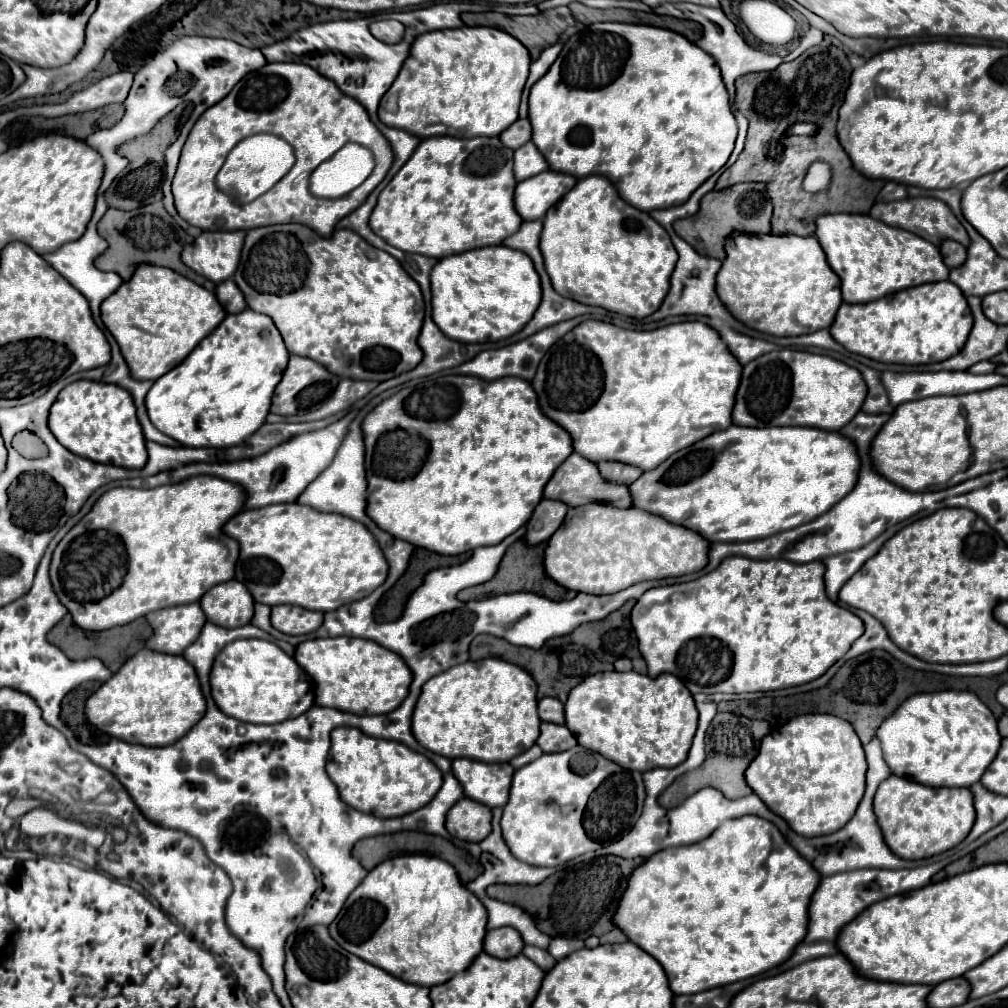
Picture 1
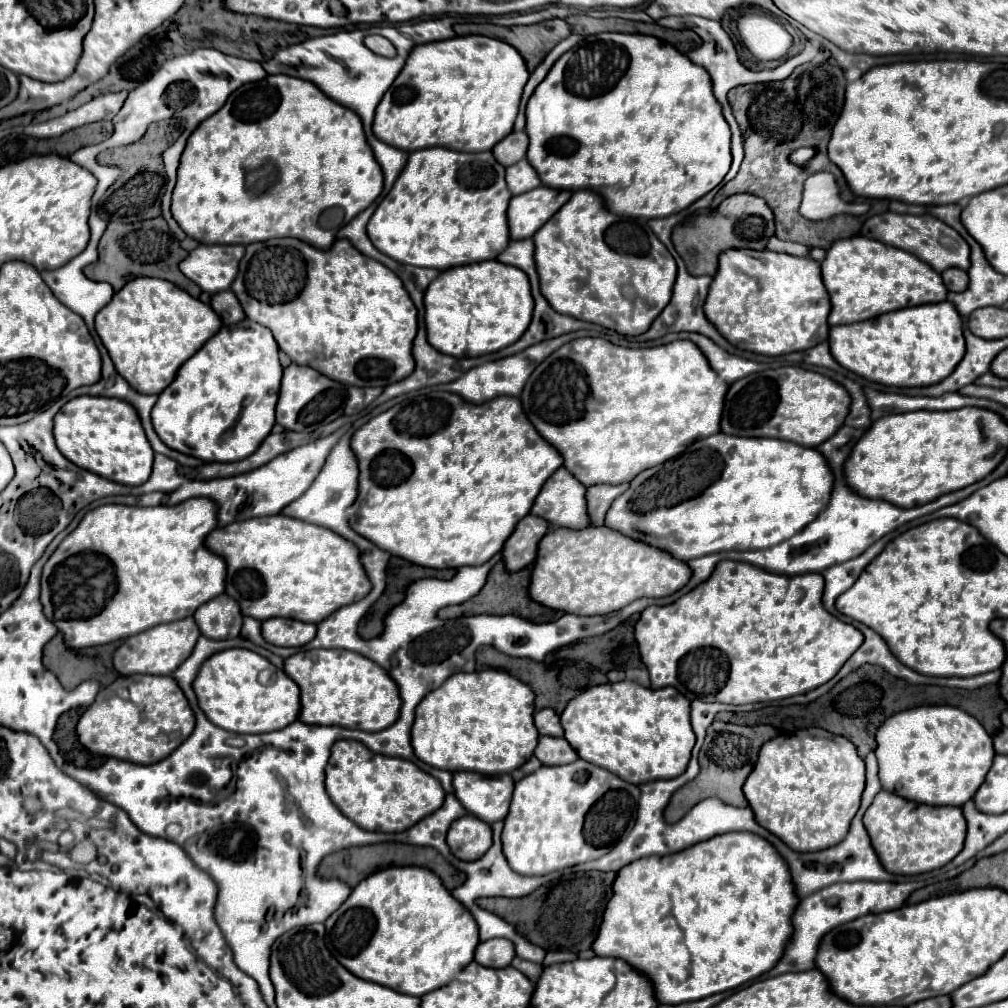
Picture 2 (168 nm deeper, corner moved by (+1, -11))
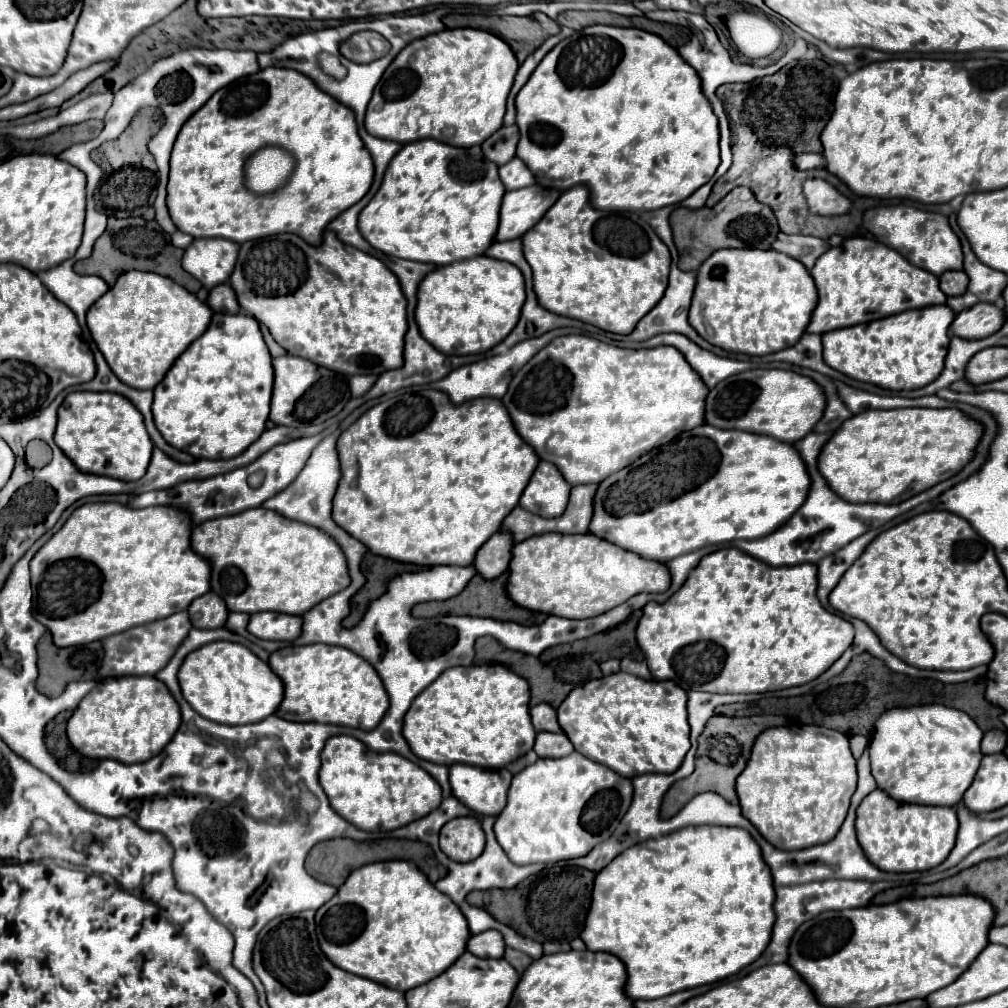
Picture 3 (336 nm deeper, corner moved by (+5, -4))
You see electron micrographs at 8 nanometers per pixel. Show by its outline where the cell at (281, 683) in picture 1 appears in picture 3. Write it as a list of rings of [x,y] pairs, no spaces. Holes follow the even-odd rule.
[[[214,641],[214,643],[202,645],[200,649],[194,649],[192,653],[188,653],[178,671],[178,683],[180,683],[184,699],[190,703],[190,707],[196,713],[216,723],[224,723],[224,725],[244,725],[244,723],[262,721],[278,709],[284,697],[282,681],[272,673],[268,663],[258,659],[248,647],[240,643],[230,643],[230,641]]]

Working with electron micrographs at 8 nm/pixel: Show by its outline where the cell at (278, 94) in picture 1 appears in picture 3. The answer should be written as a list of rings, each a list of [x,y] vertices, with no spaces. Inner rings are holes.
[[[268,67],[216,91],[210,101],[182,125],[170,157],[166,207],[174,225],[192,237],[224,237],[242,245],[278,233],[294,233],[310,245],[320,245],[324,227],[368,193],[372,177],[372,157],[358,137],[352,109],[334,101],[328,93],[322,93],[306,75],[294,69]],[[266,145],[290,149],[296,157],[296,169],[284,189],[260,197],[246,191],[242,169],[248,155]]]

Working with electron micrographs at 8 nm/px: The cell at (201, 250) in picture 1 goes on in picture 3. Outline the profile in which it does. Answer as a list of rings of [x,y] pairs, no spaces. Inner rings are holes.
[[[194,239],[184,251],[182,267],[204,287],[228,283],[238,259],[238,243],[228,239]]]

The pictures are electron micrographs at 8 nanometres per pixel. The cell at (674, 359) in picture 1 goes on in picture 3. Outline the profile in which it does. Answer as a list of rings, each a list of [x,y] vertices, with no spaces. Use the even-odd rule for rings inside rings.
[[[564,335],[558,337],[554,341],[550,341],[550,345],[546,345],[544,349],[540,349],[540,353],[536,353],[532,357],[532,361],[528,361],[510,381],[508,391],[504,395],[504,407],[510,413],[510,419],[518,431],[518,435],[536,451],[536,455],[542,461],[550,461],[558,467],[558,471],[562,473],[562,477],[570,483],[570,485],[588,485],[588,483],[600,483],[602,479],[606,479],[610,473],[616,473],[618,469],[624,469],[626,465],[630,465],[630,461],[634,461],[634,457],[640,457],[642,453],[648,453],[650,449],[664,445],[678,437],[682,433],[682,429],[692,429],[704,423],[704,399],[708,395],[708,387],[702,385],[700,377],[696,371],[692,371],[692,367],[688,365],[688,361],[684,359],[684,355],[674,349],[674,347],[656,347],[656,349],[620,349],[620,347],[612,347],[606,345],[602,341],[584,337],[584,335]]]

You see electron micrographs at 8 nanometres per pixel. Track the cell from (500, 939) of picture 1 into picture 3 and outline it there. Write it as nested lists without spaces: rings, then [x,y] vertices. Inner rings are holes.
[[[484,931],[478,935],[472,935],[468,939],[468,947],[470,953],[474,953],[476,957],[502,957],[504,955],[504,941],[502,935],[498,931]]]

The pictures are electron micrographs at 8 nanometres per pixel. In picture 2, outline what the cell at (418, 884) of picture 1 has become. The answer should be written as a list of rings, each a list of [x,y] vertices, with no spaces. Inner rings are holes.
[[[392,866],[364,878],[348,900],[326,920],[326,946],[344,968],[354,976],[410,996],[424,996],[454,980],[474,960],[478,942],[478,924],[472,920],[470,910],[446,890],[432,870],[418,866]]]

